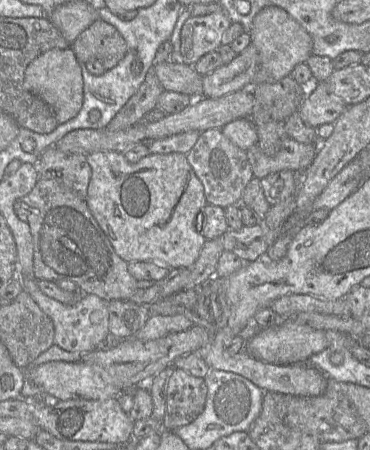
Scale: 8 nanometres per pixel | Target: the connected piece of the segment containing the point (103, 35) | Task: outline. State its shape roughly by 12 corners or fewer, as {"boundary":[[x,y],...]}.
{"boundary":[[97,19],[70,45],[77,60],[114,68],[128,52],[111,24]]}

